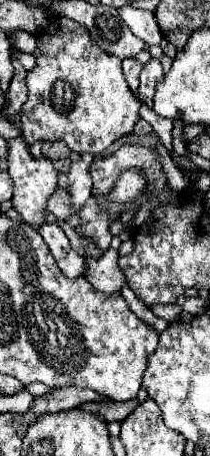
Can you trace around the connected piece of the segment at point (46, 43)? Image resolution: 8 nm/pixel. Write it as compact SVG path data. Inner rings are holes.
M59 16L53 26L47 28L45 34L37 38L37 48L41 50L41 56L37 58L37 64L33 70L27 72L27 88L29 88L29 100L21 108L21 126L23 136L29 144L37 140L63 140L71 150L83 154L101 154L105 152L115 140L121 136L133 132L135 122L139 120L139 106L141 100L135 98L135 94L129 90L123 74L121 74L121 60L111 54L103 54L97 42L89 36L89 30L85 26L77 24L71 18ZM63 82L65 86L65 106L55 104L55 84Z

